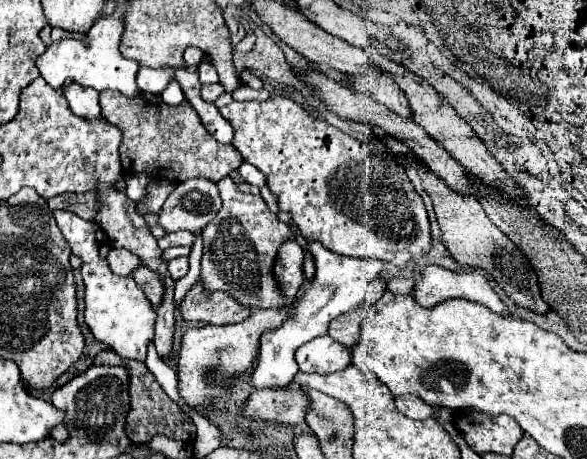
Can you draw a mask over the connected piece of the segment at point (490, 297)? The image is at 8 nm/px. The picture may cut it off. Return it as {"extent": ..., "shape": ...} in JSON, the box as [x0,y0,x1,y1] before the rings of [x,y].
{"extent":[413,265,509,315],"shape":[[[429,265],[429,267],[423,267],[419,271],[419,279],[415,281],[415,287],[413,287],[413,297],[415,301],[421,305],[421,307],[433,307],[441,301],[445,301],[447,297],[465,297],[469,301],[475,301],[475,303],[481,303],[485,307],[489,307],[491,311],[495,313],[503,313],[503,315],[509,315],[509,309],[505,307],[505,303],[497,297],[497,293],[491,289],[489,281],[485,275],[477,273],[477,271],[461,271],[461,273],[455,273],[455,271],[449,271],[449,269],[443,269],[443,267],[435,267],[435,265]]]}

